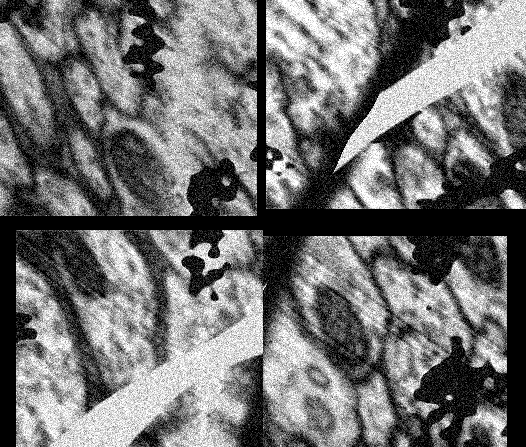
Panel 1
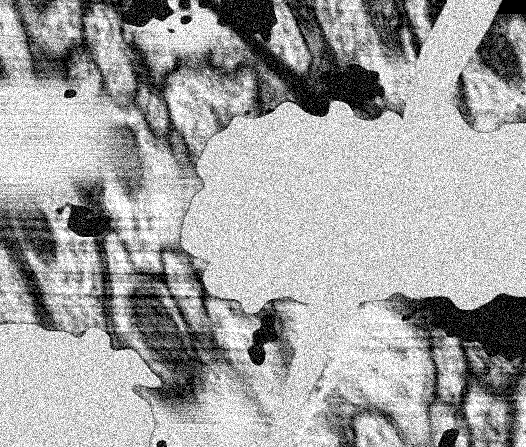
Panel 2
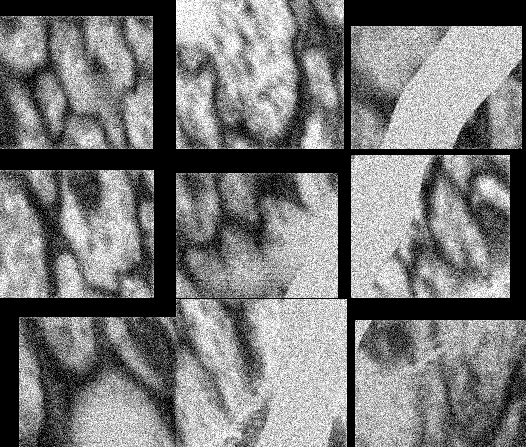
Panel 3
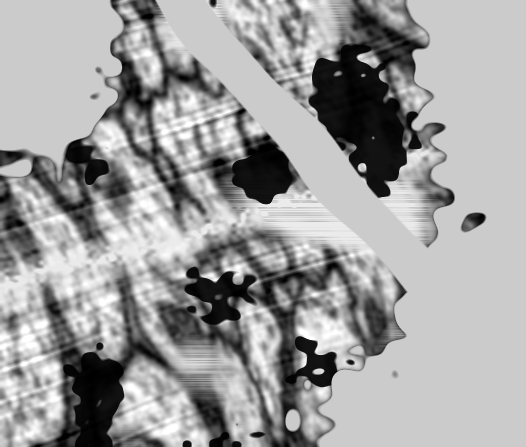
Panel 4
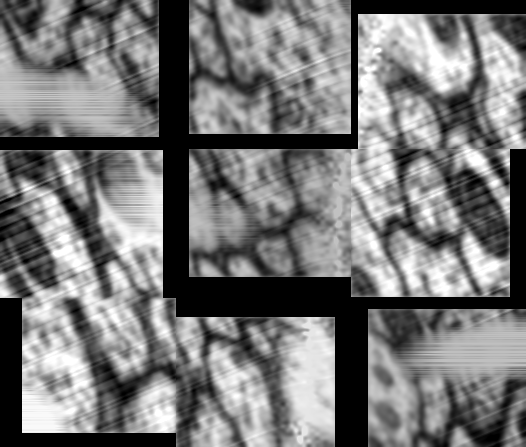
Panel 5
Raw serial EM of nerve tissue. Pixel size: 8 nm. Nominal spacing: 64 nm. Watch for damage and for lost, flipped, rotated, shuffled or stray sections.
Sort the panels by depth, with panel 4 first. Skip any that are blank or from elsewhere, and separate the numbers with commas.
4, 3, 2, 5, 1

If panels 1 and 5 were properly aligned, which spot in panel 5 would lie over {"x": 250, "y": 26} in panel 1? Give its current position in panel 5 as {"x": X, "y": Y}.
{"x": 258, "y": 45}

